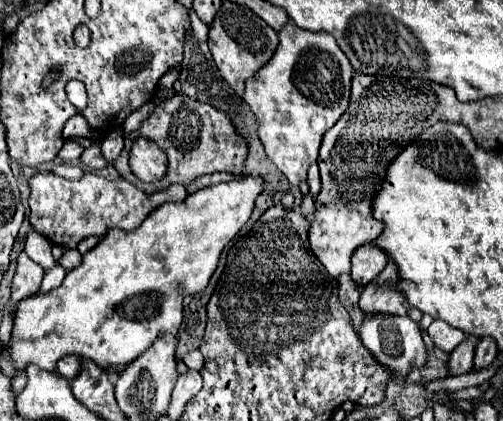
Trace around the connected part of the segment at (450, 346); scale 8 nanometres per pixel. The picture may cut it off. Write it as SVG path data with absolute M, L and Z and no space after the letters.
M434 320L434 322L430 324L430 328L428 328L428 334L430 334L432 342L434 342L440 350L444 350L444 352L452 352L452 350L466 338L466 334L464 334L462 330L452 328L452 326L448 326L446 322L442 322L442 320Z

